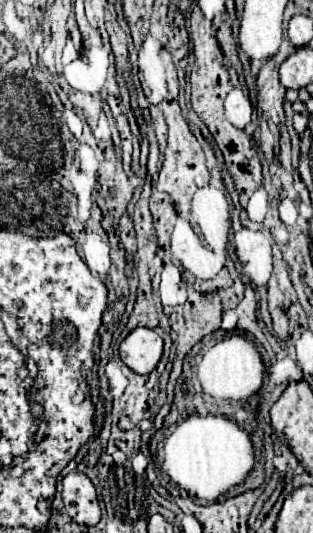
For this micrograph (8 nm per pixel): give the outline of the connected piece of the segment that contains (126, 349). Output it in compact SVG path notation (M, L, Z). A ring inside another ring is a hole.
M135 328L119 346L121 360L137 374L149 374L155 370L161 354L163 340L151 328Z

